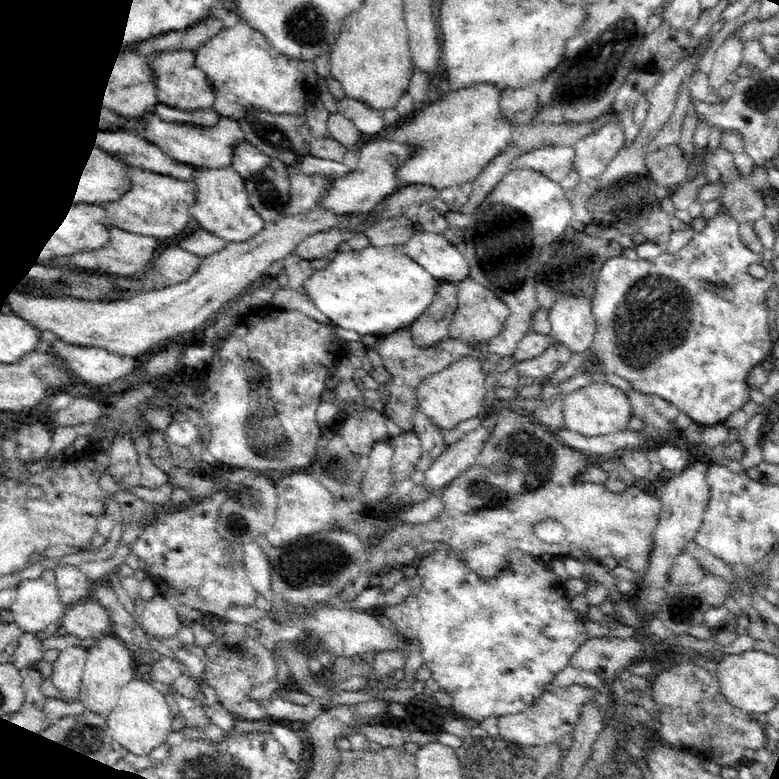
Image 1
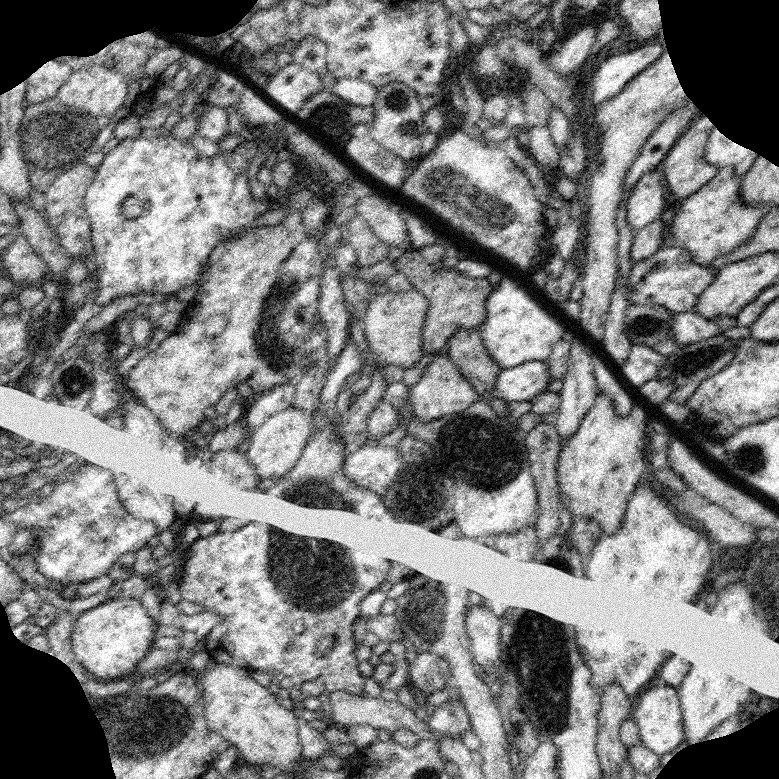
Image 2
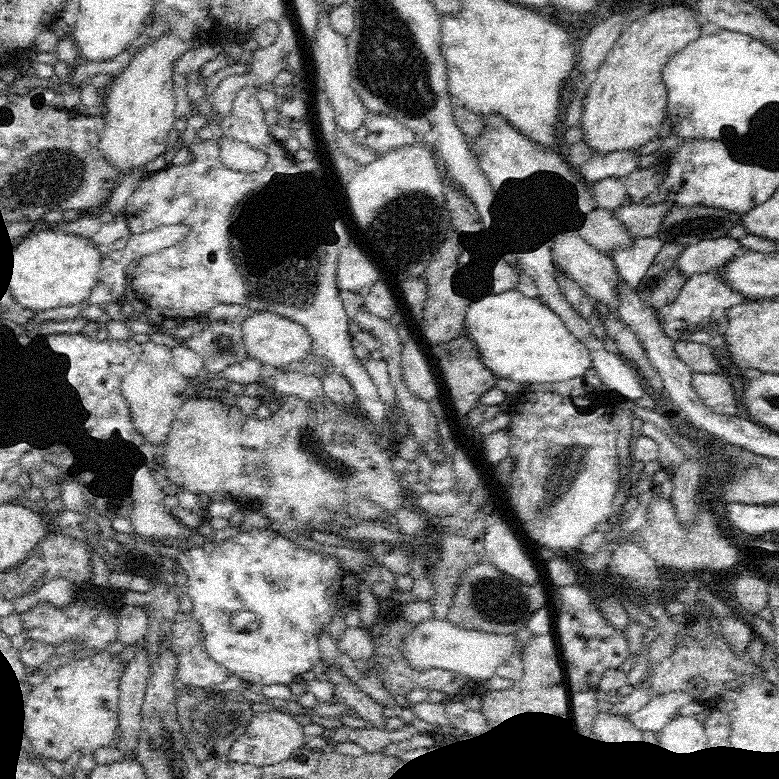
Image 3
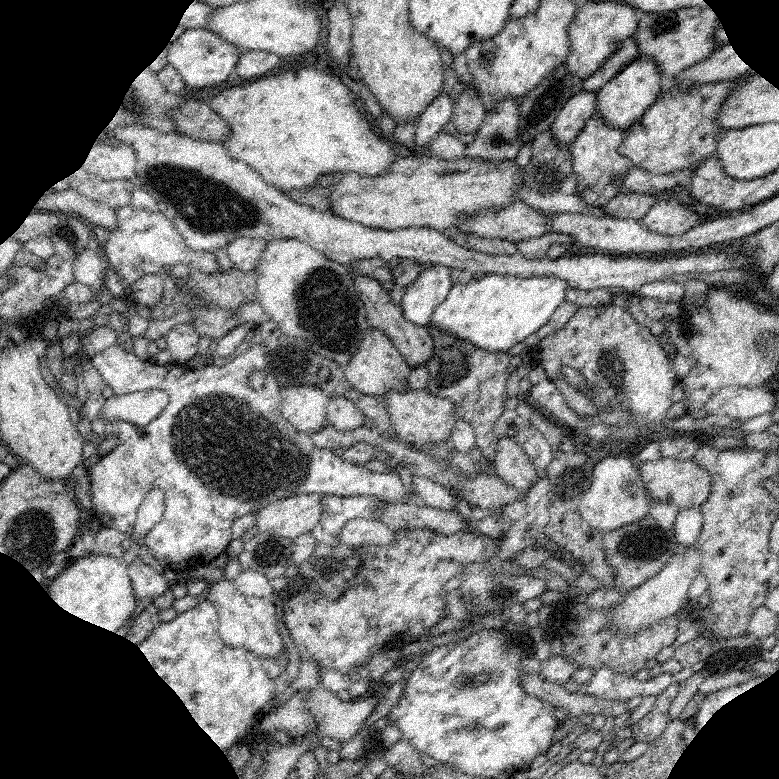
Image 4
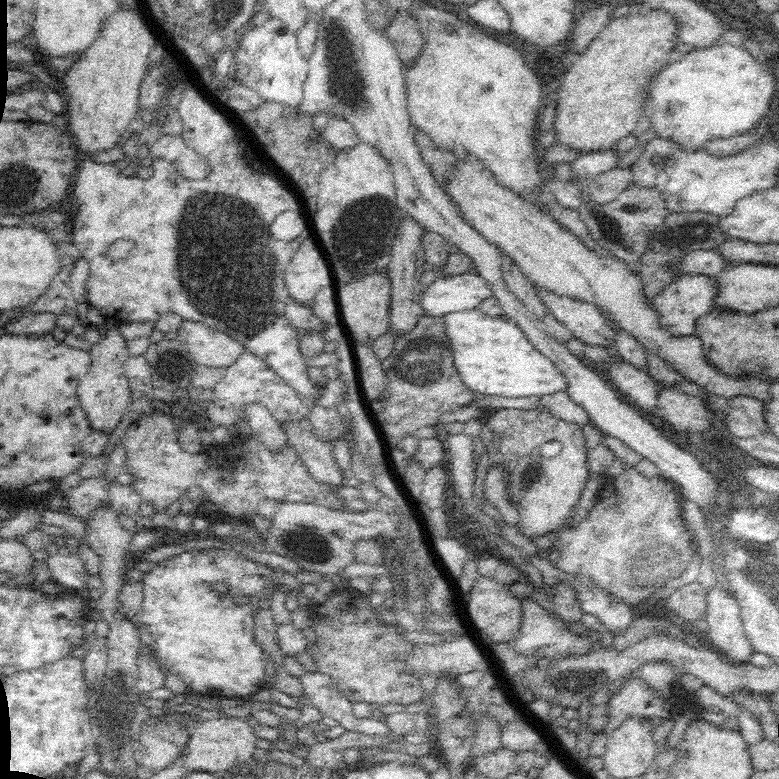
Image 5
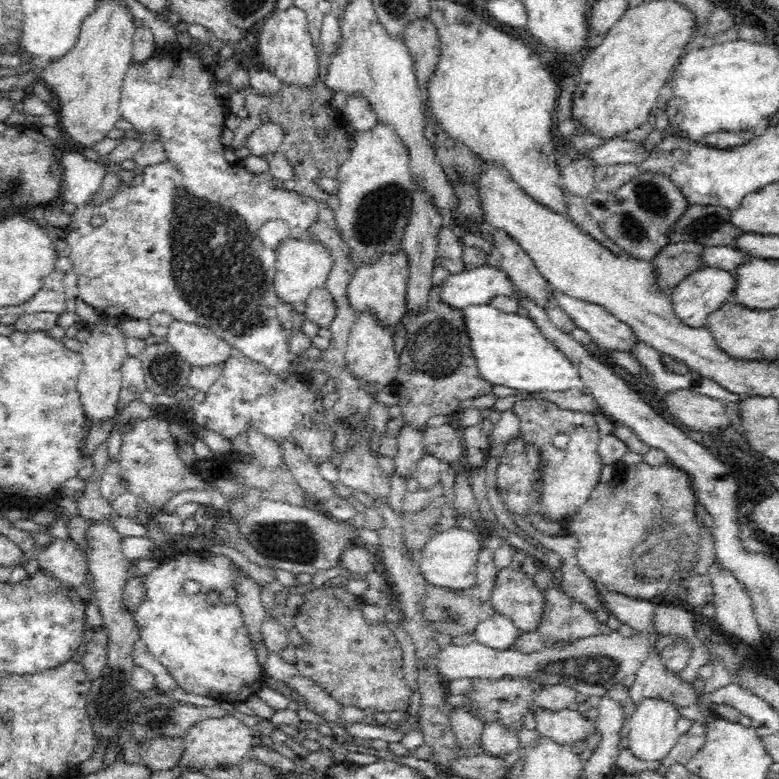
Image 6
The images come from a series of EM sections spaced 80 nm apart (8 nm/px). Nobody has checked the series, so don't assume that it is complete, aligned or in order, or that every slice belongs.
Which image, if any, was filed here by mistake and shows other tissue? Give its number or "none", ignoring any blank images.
none

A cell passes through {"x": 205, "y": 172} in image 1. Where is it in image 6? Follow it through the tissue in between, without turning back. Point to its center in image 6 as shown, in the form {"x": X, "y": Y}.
{"x": 702, "y": 291}

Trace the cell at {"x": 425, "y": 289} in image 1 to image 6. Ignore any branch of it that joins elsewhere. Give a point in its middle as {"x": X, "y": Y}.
{"x": 509, "y": 352}

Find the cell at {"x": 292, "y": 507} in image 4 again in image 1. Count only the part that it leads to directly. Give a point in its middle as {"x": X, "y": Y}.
{"x": 601, "y": 409}

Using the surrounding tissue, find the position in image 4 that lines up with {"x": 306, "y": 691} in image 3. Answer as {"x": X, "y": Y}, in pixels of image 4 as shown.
{"x": 568, "y": 738}

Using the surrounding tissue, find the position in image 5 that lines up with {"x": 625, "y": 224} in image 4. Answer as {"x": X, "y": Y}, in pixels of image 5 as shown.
{"x": 641, "y": 382}

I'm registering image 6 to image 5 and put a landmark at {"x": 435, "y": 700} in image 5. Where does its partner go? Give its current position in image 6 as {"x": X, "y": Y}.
{"x": 420, "y": 708}

